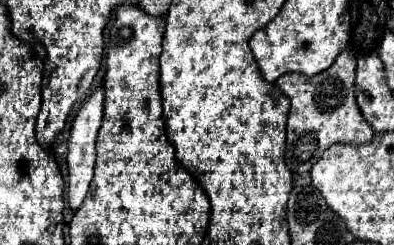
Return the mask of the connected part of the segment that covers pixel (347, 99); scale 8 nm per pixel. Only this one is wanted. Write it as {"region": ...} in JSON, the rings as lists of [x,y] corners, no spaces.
{"region":[[[341,52],[341,56],[333,62],[333,68],[325,72],[305,78],[297,74],[281,76],[275,86],[289,98],[291,110],[287,116],[287,148],[285,148],[285,164],[293,174],[307,174],[321,154],[333,144],[369,144],[373,140],[373,130],[365,124],[355,96],[353,96],[353,76],[355,76],[355,56],[349,52]]]}

